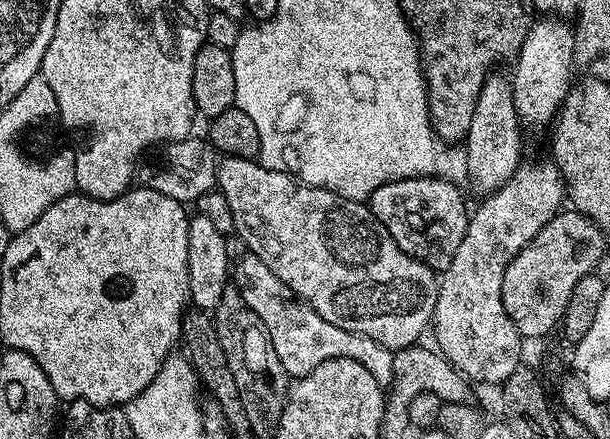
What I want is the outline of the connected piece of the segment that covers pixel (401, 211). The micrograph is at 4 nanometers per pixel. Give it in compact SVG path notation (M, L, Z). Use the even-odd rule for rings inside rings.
M434 175L402 179L381 185L371 194L369 206L377 222L385 225L405 254L442 273L453 261L453 253L457 253L457 245L461 245L467 232L469 206L455 187L458 186L452 180L436 179Z

